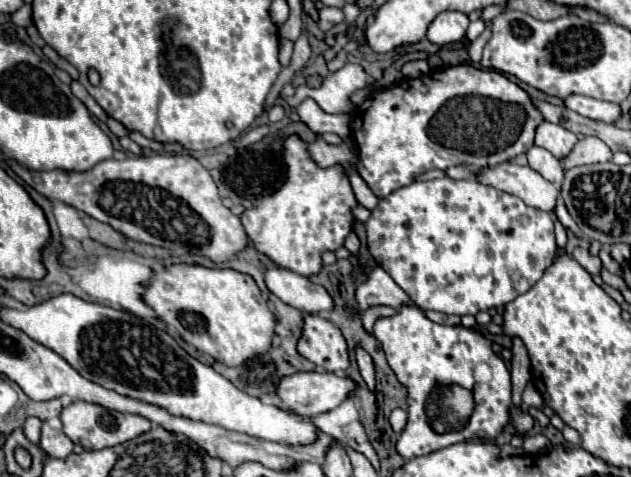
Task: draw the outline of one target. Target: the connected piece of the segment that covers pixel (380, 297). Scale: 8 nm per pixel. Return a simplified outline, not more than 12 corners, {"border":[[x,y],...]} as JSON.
{"border":[[383,267],[357,287],[359,313],[375,305],[415,305]]}

